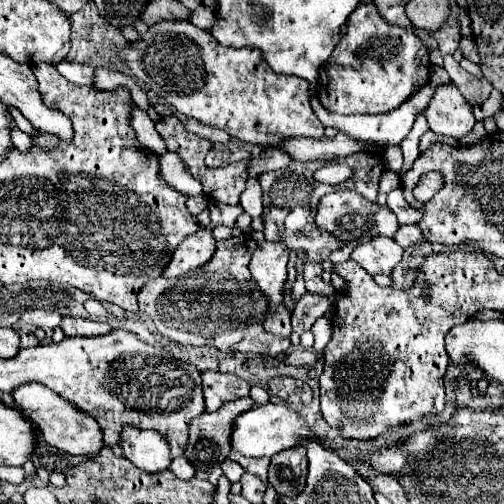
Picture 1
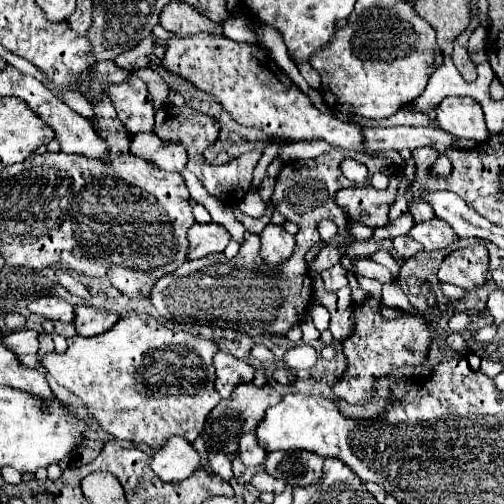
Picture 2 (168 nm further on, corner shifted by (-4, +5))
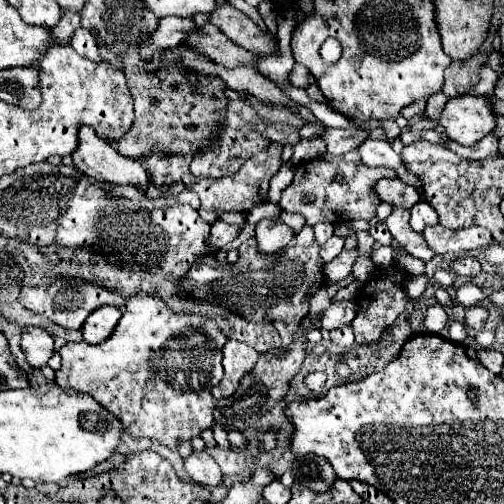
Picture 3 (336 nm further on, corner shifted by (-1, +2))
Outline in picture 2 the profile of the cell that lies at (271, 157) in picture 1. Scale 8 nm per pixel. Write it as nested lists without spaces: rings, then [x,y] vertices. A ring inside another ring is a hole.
[[[302,140],[302,142],[292,142],[292,144],[286,144],[280,148],[278,152],[278,158],[282,162],[292,162],[292,160],[306,160],[306,158],[316,158],[324,152],[330,152],[332,146],[324,140]]]

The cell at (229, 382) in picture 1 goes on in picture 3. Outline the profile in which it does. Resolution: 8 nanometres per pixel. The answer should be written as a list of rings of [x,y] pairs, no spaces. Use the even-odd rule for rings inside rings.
[[[229,339],[223,347],[225,377],[215,389],[211,389],[213,399],[231,397],[231,393],[235,393],[235,389],[239,387],[239,381],[253,369],[257,359],[259,359],[259,353],[255,351],[255,347],[241,343],[237,339]]]

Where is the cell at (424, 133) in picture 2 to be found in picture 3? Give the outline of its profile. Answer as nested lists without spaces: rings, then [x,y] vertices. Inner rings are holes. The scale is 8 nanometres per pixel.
[[[491,133],[487,137],[483,137],[477,145],[473,147],[463,147],[459,143],[451,143],[447,149],[451,149],[453,153],[457,153],[459,157],[465,157],[465,159],[485,159],[485,157],[491,157],[491,155],[497,155],[499,153],[499,135]]]

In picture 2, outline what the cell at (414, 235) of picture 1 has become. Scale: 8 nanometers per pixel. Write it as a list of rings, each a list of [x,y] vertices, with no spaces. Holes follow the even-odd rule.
[[[434,218],[422,224],[414,224],[414,228],[408,232],[410,238],[414,238],[416,242],[420,242],[424,246],[424,250],[440,250],[446,248],[448,244],[452,244],[454,240],[458,240],[458,236],[452,232],[450,224]]]

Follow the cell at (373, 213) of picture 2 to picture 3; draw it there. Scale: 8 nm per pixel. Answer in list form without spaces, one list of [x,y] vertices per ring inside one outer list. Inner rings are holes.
[[[399,177],[381,179],[375,185],[375,195],[381,201],[391,203],[393,207],[407,207],[407,209],[411,209],[421,199],[417,187],[413,187],[413,185],[405,183],[405,181],[399,181]]]

